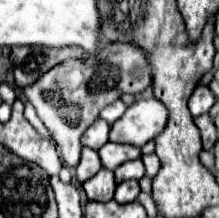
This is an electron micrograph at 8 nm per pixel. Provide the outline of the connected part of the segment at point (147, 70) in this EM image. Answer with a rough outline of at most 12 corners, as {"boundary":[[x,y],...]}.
{"boundary":[[109,43],[27,87],[65,165],[99,111],[151,85],[147,53]]}

